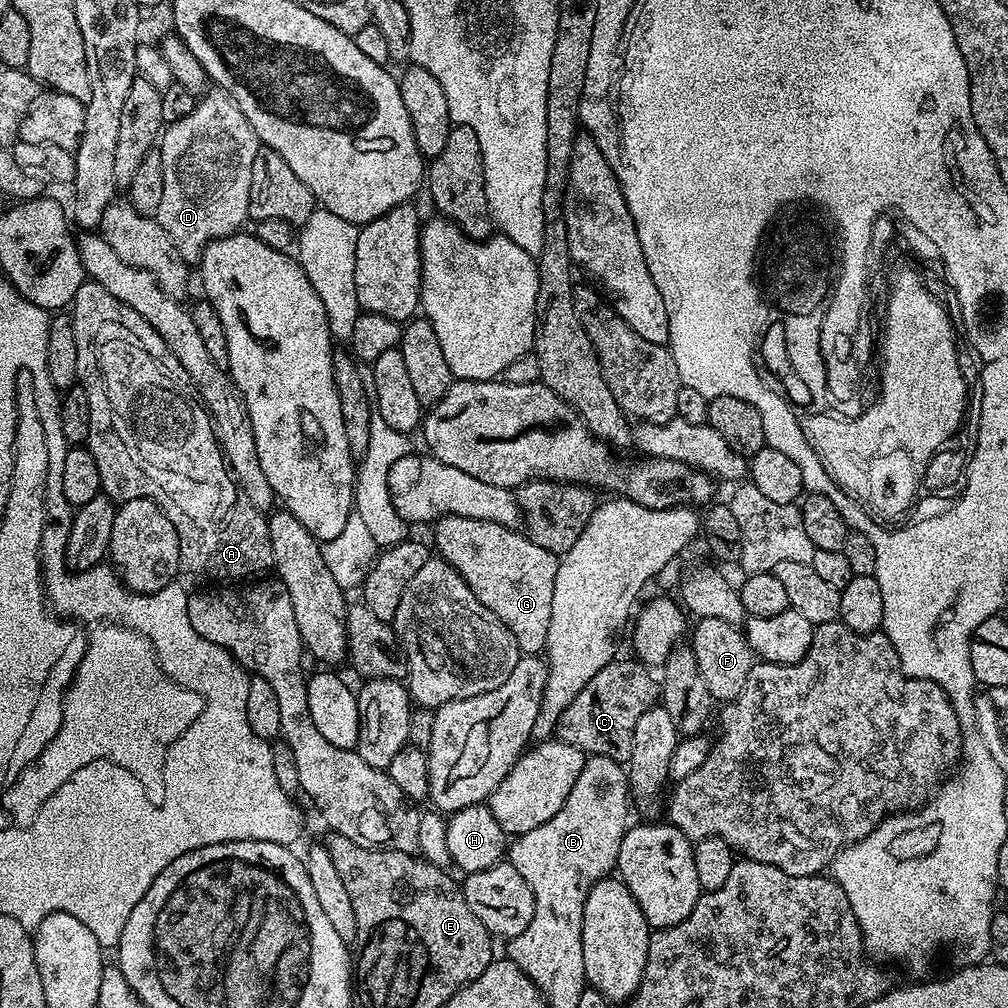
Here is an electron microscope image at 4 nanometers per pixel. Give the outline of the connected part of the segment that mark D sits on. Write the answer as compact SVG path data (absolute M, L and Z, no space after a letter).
M213 87L211 90L204 92L204 94L195 101L191 114L178 121L169 123L167 127L163 129L162 135L158 140L158 151L162 158L162 206L158 206L158 214L155 216L155 220L160 223L162 230L166 230L166 234L174 242L178 254L182 254L182 258L188 265L195 265L197 261L199 261L207 244L211 244L214 240L220 240L223 236L233 236L233 234L241 231L241 229L245 227L244 220L247 221L249 219L248 203L250 202L250 186L252 185L254 158L258 154L258 150L261 146L261 142L254 134L254 130L250 126L246 114L242 114L238 102L234 102L234 98L231 94L225 92L223 88Z

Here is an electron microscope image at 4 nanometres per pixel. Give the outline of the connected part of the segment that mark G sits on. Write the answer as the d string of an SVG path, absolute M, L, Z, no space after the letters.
M441 516L434 528L439 559L451 564L466 586L474 590L478 602L508 627L521 653L543 653L550 631L554 580L560 564L557 553L542 550L523 531L489 520Z

